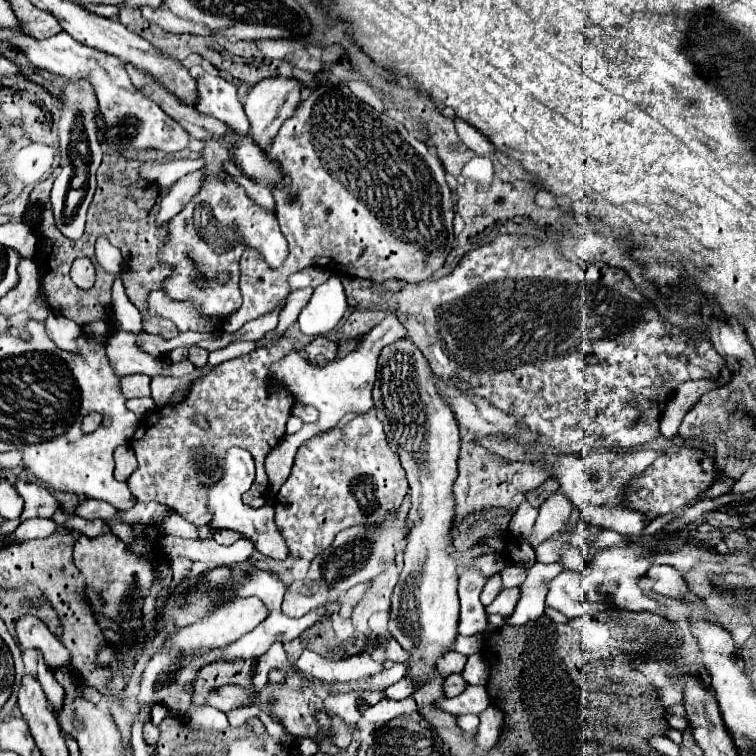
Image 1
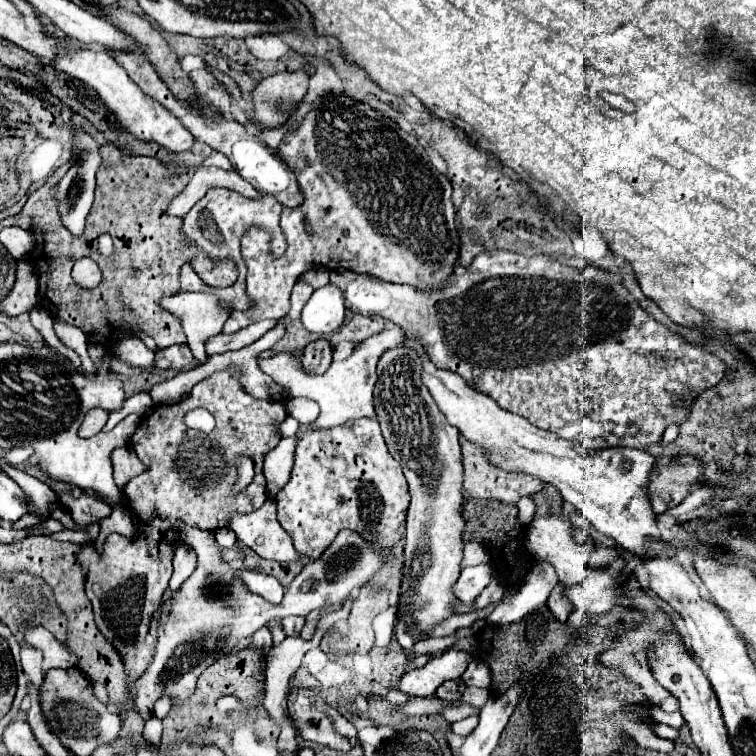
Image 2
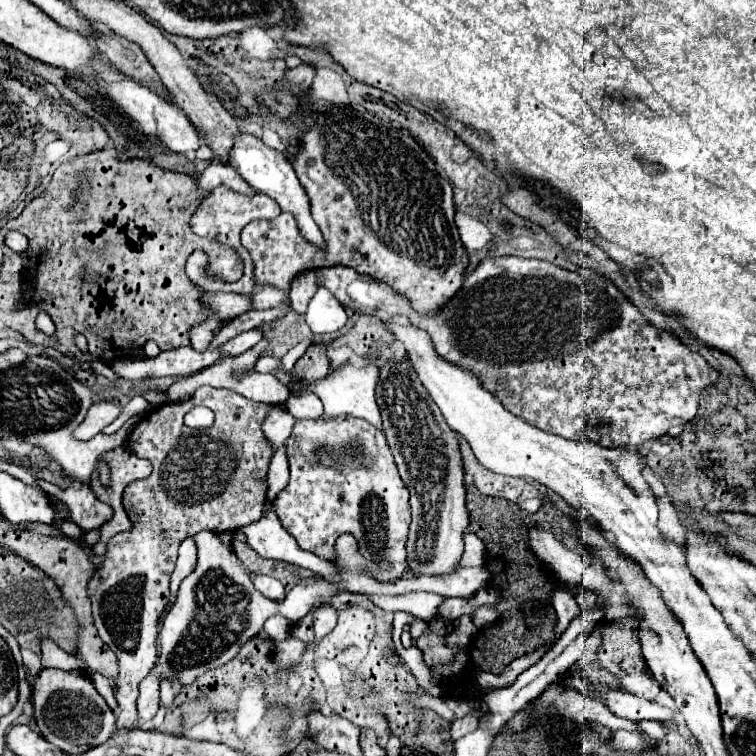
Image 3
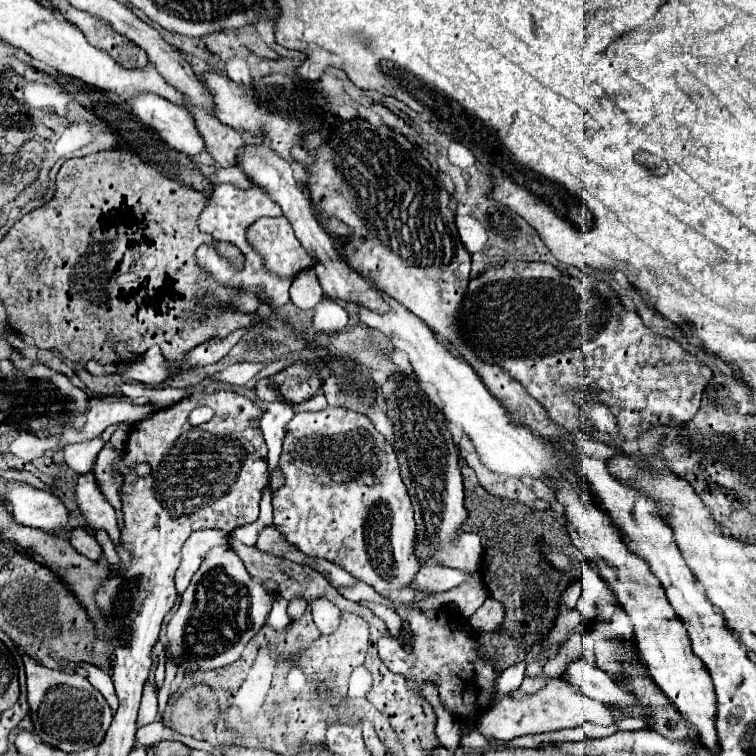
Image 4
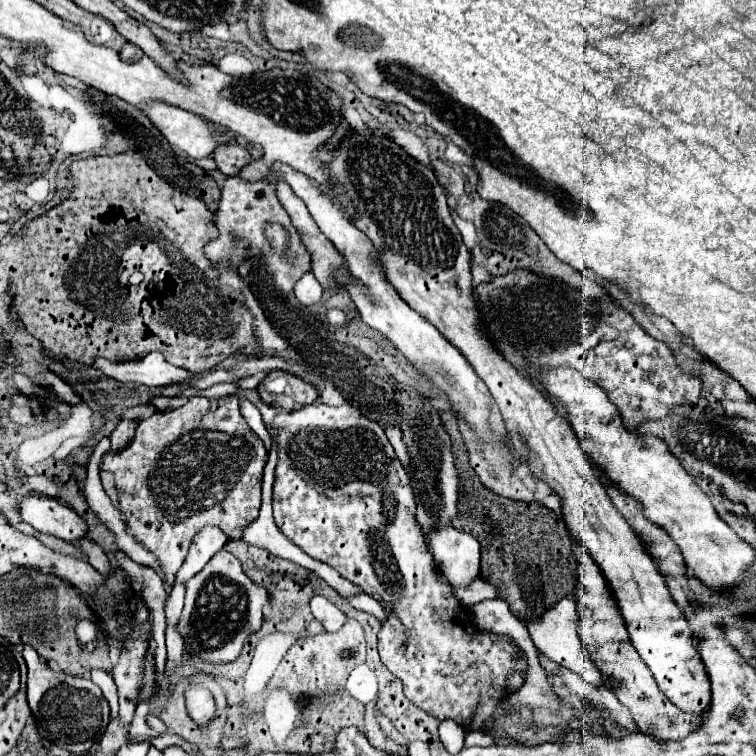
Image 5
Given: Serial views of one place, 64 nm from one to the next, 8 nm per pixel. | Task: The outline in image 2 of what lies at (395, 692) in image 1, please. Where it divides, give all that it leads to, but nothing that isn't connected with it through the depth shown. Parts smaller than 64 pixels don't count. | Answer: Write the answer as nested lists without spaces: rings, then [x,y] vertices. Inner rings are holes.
[[[448,650],[442,656],[432,658],[424,668],[410,670],[408,676],[398,682],[396,690],[408,696],[432,696],[442,682],[460,678],[472,659],[473,656],[467,652]]]

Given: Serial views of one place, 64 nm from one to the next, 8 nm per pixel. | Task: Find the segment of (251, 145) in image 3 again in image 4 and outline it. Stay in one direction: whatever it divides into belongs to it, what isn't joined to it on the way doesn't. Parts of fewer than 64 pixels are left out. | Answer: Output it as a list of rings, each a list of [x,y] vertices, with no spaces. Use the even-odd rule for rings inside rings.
[[[264,144],[258,146],[242,146],[238,156],[238,168],[252,180],[254,186],[260,186],[262,190],[268,192],[268,196],[280,204],[284,216],[288,216],[288,220],[292,222],[292,228],[296,232],[296,238],[300,240],[300,244],[312,254],[312,258],[316,260],[314,264],[314,272],[320,280],[322,290],[328,296],[334,296],[336,300],[344,300],[344,302],[354,302],[358,306],[364,306],[372,312],[384,314],[386,310],[390,310],[390,304],[384,300],[384,296],[380,296],[382,292],[378,288],[374,288],[368,280],[364,280],[358,272],[354,272],[348,264],[344,264],[344,260],[340,260],[340,256],[334,250],[334,244],[330,240],[330,236],[326,234],[326,230],[318,224],[316,216],[312,214],[312,206],[308,200],[308,194],[298,186],[294,172],[292,172],[292,164],[286,162],[284,158],[280,158],[274,150],[266,148]]]

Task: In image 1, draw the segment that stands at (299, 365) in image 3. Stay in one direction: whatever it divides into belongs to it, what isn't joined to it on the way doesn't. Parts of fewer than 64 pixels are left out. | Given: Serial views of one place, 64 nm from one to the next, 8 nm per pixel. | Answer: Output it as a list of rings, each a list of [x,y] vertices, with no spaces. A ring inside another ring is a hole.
[[[320,336],[316,340],[312,340],[304,350],[308,354],[308,360],[312,364],[326,364],[332,362],[336,358],[336,348],[338,344],[326,336]]]

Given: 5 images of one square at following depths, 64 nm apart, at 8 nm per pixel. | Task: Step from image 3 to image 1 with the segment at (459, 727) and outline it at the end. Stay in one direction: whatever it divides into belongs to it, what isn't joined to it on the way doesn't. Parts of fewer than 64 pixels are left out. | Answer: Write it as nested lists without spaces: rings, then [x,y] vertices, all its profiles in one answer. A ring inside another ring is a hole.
[[[466,714],[466,716],[458,716],[458,724],[464,732],[476,732],[480,718],[476,714]]]

